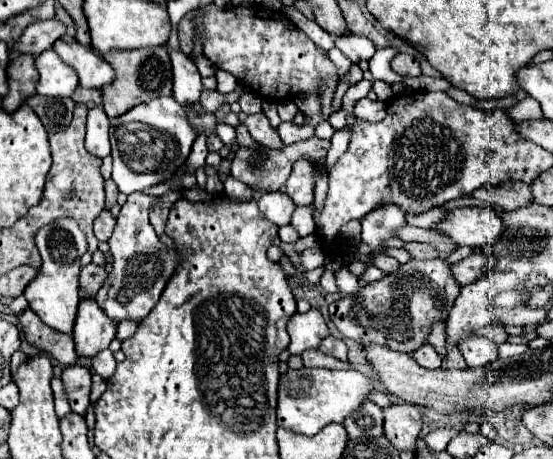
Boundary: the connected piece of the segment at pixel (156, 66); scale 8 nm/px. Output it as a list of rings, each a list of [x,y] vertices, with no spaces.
[[[164,46],[136,48],[136,50],[110,50],[102,58],[116,72],[114,82],[102,88],[102,106],[108,118],[116,118],[146,100],[158,96],[172,96],[172,66]]]

